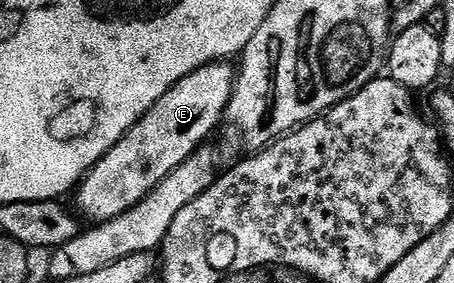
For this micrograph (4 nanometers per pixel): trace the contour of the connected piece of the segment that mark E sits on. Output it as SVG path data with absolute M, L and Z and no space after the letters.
M213 62L186 74L186 78L166 90L166 94L146 110L144 117L80 181L74 192L75 211L85 221L103 222L138 206L142 198L150 195L175 168L195 154L216 127L216 131L221 127L236 85L236 74L237 69L231 63Z

